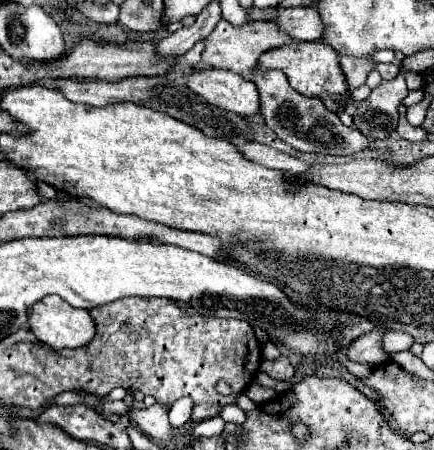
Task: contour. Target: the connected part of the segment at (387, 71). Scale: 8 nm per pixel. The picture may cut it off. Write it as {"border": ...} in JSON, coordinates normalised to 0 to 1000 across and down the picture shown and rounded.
{"border":[[[910,116],[910,133],[906,133],[906,138],[892,138],[892,142],[864,142],[864,156],[878,164],[882,178],[906,178],[926,151],[929,131],[931,124],[924,116]]]}

